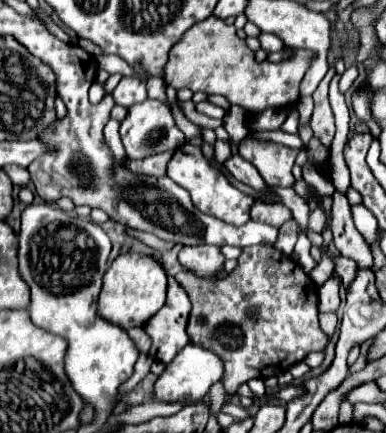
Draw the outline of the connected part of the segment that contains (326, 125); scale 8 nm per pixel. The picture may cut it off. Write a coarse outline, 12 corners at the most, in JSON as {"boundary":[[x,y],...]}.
{"boundary":[[325,74],[313,92],[315,110],[311,116],[313,136],[331,146],[335,120],[329,104],[329,82]]}

